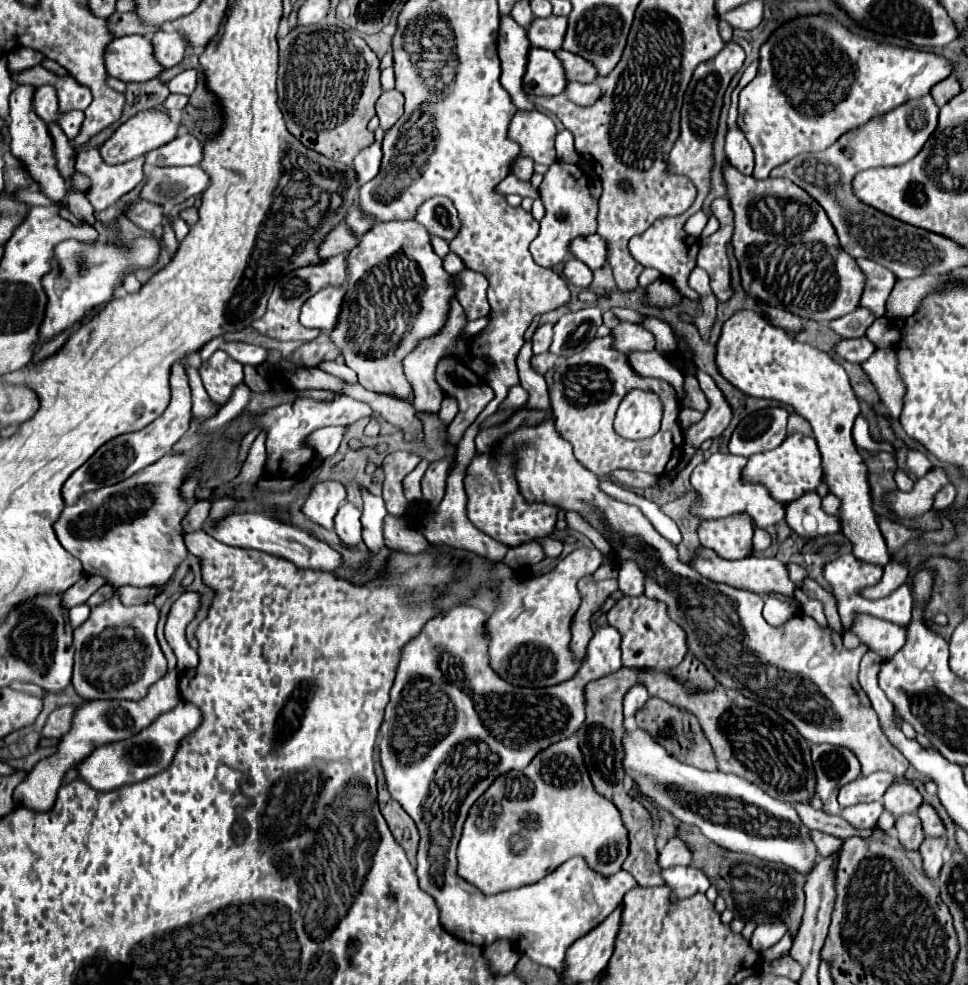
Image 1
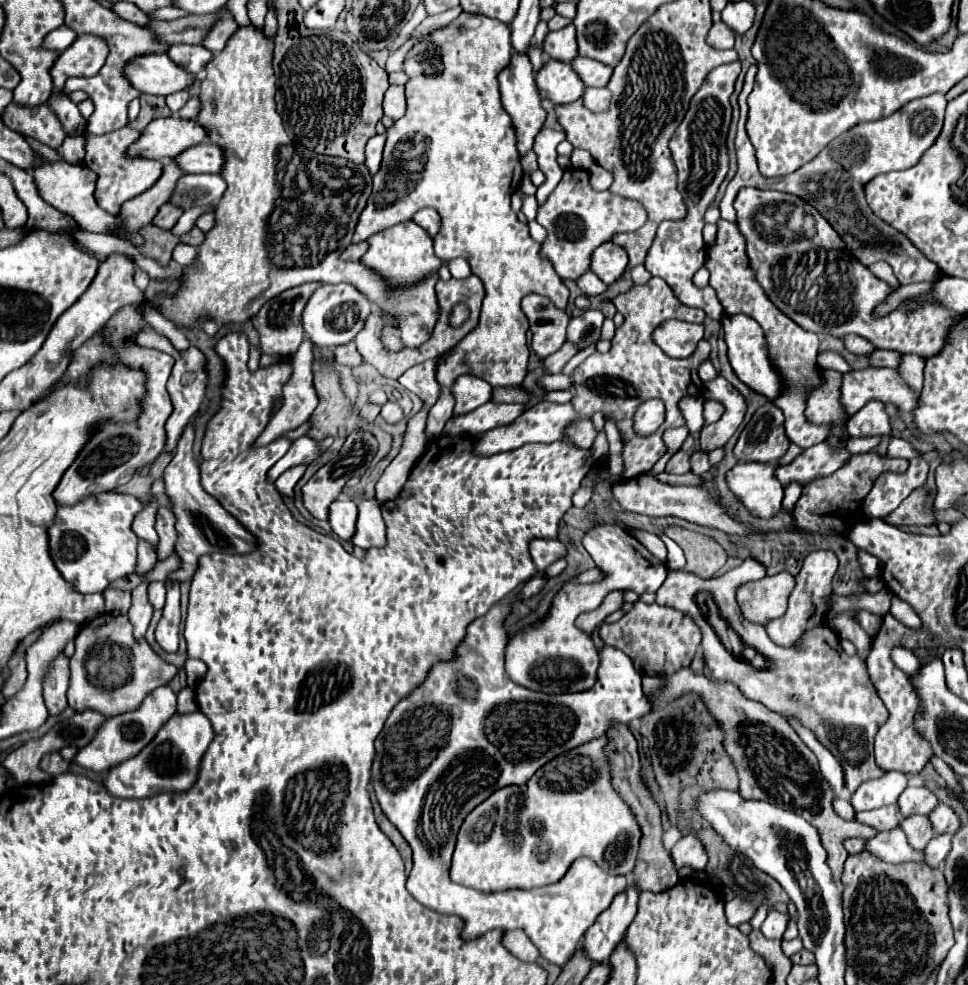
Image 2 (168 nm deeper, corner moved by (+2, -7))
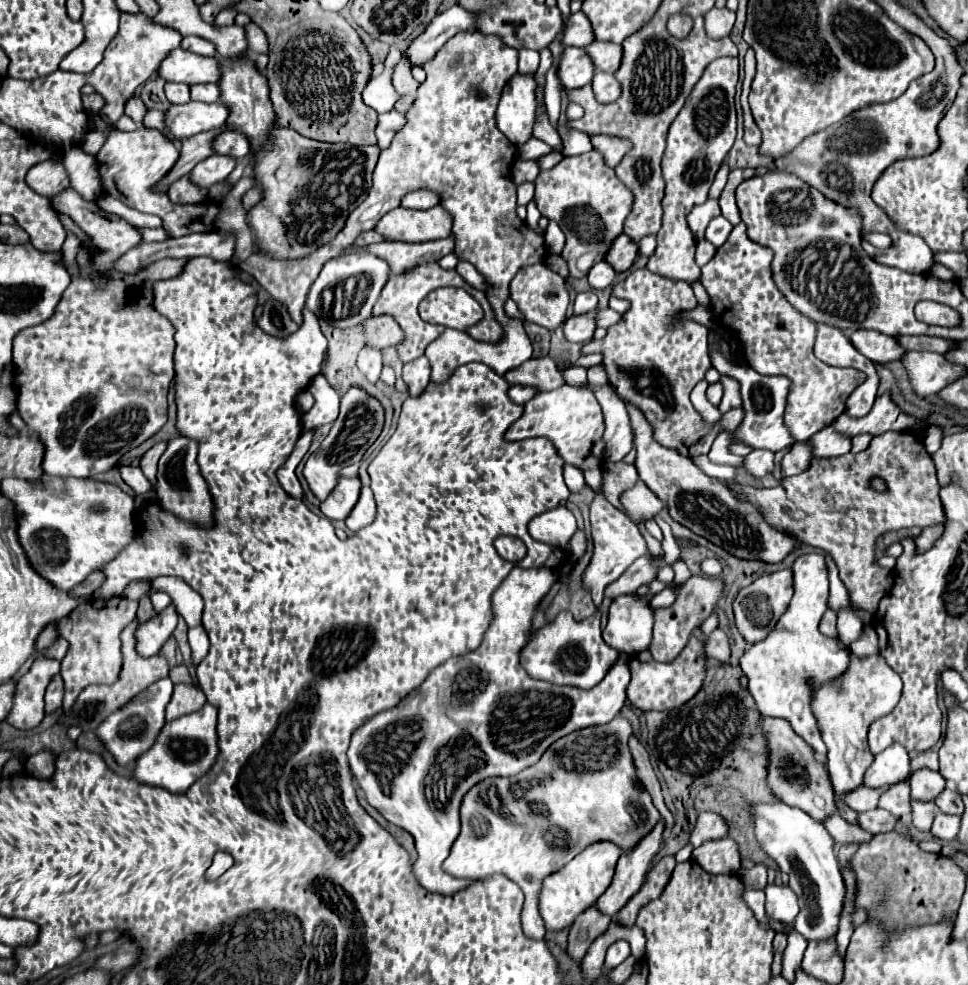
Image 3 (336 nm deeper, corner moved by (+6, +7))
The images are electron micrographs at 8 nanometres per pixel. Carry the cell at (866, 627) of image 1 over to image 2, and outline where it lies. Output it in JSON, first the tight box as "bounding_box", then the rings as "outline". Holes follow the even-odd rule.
{"bounding_box":[892,646,920,674],"outline":[[[904,646],[892,648],[892,662],[894,662],[894,666],[898,666],[906,674],[916,674],[916,670],[920,668],[918,658],[910,650],[906,650]]]}

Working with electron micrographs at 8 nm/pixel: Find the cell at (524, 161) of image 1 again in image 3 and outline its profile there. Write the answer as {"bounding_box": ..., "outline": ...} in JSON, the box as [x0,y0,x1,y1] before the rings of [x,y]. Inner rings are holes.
{"bounding_box":[496,74,536,146],"outline":[[[516,74],[504,86],[502,100],[496,110],[496,126],[514,146],[532,138],[532,126],[536,120],[534,90],[536,80],[522,74]]]}

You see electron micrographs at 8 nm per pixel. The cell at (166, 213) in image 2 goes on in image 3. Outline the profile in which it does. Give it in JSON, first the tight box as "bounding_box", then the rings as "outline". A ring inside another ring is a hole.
{"bounding_box":[168,176,206,204],"outline":[[[190,176],[178,178],[174,184],[168,188],[168,196],[174,204],[194,204],[194,202],[204,202],[206,200],[206,188],[198,188],[192,184]]]}

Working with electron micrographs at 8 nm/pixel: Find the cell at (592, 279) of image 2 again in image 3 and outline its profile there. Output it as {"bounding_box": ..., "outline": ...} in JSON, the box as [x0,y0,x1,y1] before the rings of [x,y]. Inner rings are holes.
{"bounding_box":[588,262,616,290],"outline":[[[598,262],[588,272],[588,282],[596,290],[602,290],[602,288],[612,286],[614,280],[616,280],[616,272],[614,272],[614,268],[608,262]]]}

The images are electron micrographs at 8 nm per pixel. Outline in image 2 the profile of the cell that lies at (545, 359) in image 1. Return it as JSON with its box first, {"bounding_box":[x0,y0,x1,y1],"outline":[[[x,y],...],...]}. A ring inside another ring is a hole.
{"bounding_box":[542,342,578,374],"outline":[[[566,342],[560,350],[556,350],[554,354],[550,354],[548,358],[542,360],[542,368],[544,368],[548,374],[558,374],[558,372],[562,370],[562,366],[564,366],[576,352],[578,352],[578,346]]]}

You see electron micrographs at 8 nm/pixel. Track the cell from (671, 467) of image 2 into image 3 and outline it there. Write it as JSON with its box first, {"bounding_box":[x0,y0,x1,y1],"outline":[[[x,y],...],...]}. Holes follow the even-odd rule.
{"bounding_box":[626,402,798,564],"outline":[[[626,402],[626,410],[634,430],[634,446],[638,452],[634,464],[638,474],[646,486],[668,506],[670,516],[676,522],[740,560],[762,560],[766,564],[778,564],[796,550],[798,540],[786,536],[786,532],[778,532],[778,528],[772,524],[766,524],[758,508],[754,508],[754,504],[748,500],[742,500],[728,488],[728,484],[706,476],[698,466],[694,466],[694,462],[690,462],[690,458],[680,456],[676,450],[660,446],[654,440],[653,429],[644,414],[634,404]]]}

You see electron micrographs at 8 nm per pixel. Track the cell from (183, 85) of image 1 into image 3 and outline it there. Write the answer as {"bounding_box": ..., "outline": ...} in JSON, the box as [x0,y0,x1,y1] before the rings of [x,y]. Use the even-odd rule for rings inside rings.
{"bounding_box":[164,82,190,104],"outline":[[[166,82],[164,92],[166,92],[166,98],[172,104],[186,104],[186,102],[190,102],[190,86],[186,86],[186,84]]]}

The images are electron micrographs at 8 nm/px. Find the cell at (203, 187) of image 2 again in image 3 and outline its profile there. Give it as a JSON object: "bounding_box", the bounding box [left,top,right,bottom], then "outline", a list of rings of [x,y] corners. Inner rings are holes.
{"bounding_box":[192,154,236,188],"outline":[[[214,154],[210,158],[206,158],[204,162],[200,162],[194,170],[192,170],[192,180],[194,184],[202,186],[202,188],[210,188],[212,184],[216,182],[222,182],[230,176],[230,172],[234,170],[236,166],[236,160],[234,158],[228,158],[228,156],[220,156],[220,154]]]}

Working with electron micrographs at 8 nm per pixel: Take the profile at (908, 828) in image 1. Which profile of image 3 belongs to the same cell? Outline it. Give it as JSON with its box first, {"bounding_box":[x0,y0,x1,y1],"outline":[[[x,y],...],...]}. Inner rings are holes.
{"bounding_box":[912,800,940,832],"outline":[[[914,800],[912,802],[912,822],[922,832],[928,832],[930,830],[930,824],[934,822],[934,816],[938,812],[940,810],[936,808],[934,802],[920,802],[920,800]]]}

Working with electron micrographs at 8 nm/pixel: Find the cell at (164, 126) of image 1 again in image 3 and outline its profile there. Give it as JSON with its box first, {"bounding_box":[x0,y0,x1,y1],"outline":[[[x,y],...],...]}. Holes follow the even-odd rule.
{"bounding_box":[166,102,228,140],"outline":[[[188,102],[182,106],[172,106],[168,110],[166,126],[170,134],[184,140],[198,132],[208,132],[222,128],[228,118],[228,106],[222,102],[206,104],[206,102]]]}

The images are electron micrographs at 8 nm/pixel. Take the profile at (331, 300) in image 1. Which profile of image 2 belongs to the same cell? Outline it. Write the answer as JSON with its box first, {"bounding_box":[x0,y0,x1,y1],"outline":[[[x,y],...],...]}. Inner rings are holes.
{"bounding_box":[304,284,370,346],"outline":[[[322,284],[304,308],[304,332],[314,342],[314,346],[340,346],[348,344],[364,326],[366,316],[370,314],[370,302],[350,284]]]}

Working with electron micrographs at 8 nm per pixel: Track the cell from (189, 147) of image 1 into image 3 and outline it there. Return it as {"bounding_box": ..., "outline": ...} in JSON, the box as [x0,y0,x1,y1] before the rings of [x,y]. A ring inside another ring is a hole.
{"bounding_box":[214,132,250,160],"outline":[[[224,132],[218,136],[218,140],[214,140],[214,150],[216,154],[226,154],[232,156],[236,160],[244,158],[250,154],[250,140],[246,140],[246,136],[242,136],[242,132]]]}

